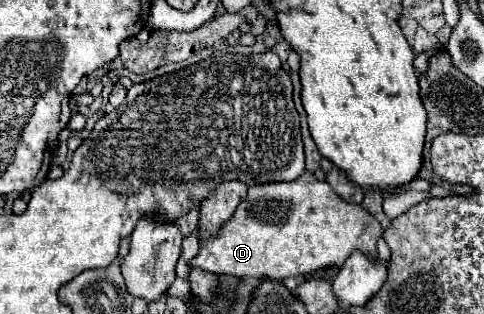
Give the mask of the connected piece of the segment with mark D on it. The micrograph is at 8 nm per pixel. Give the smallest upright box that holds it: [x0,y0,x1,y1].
[190,171,382,281]

